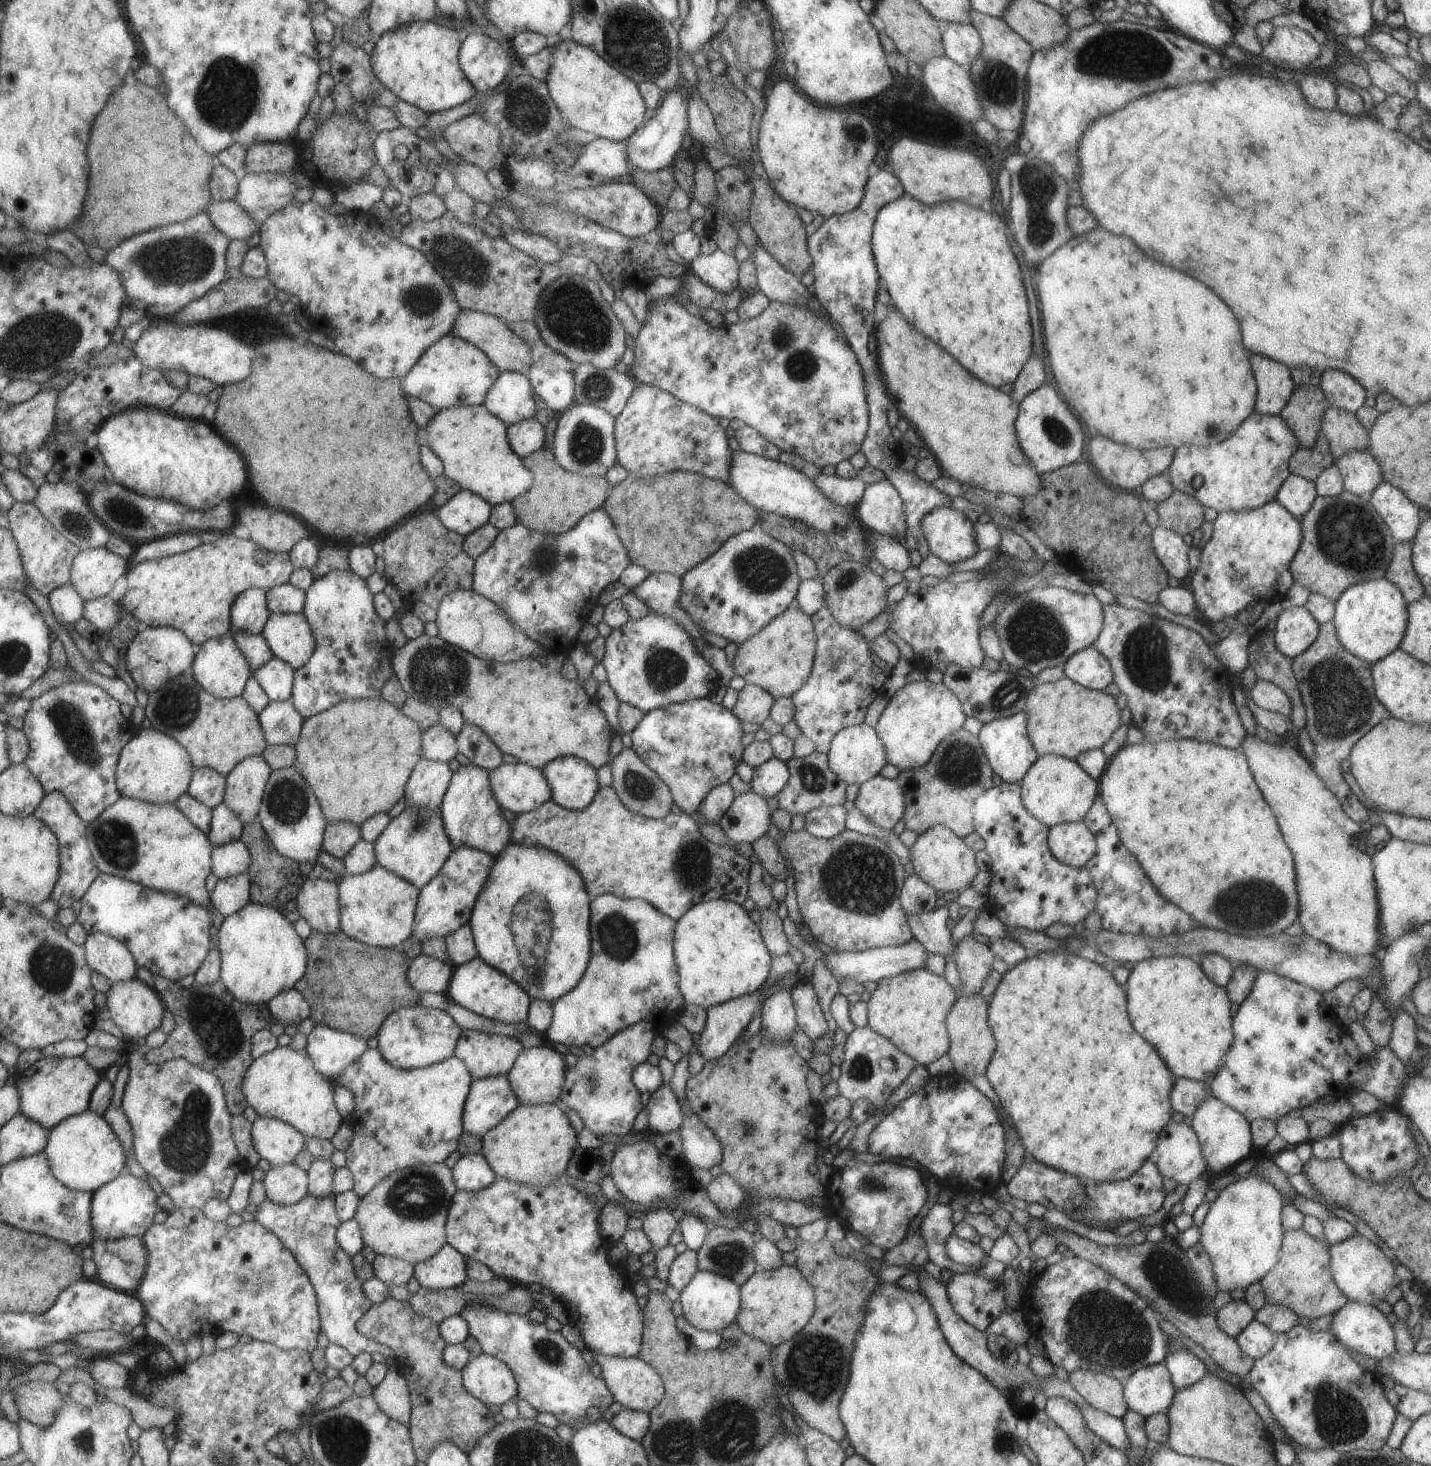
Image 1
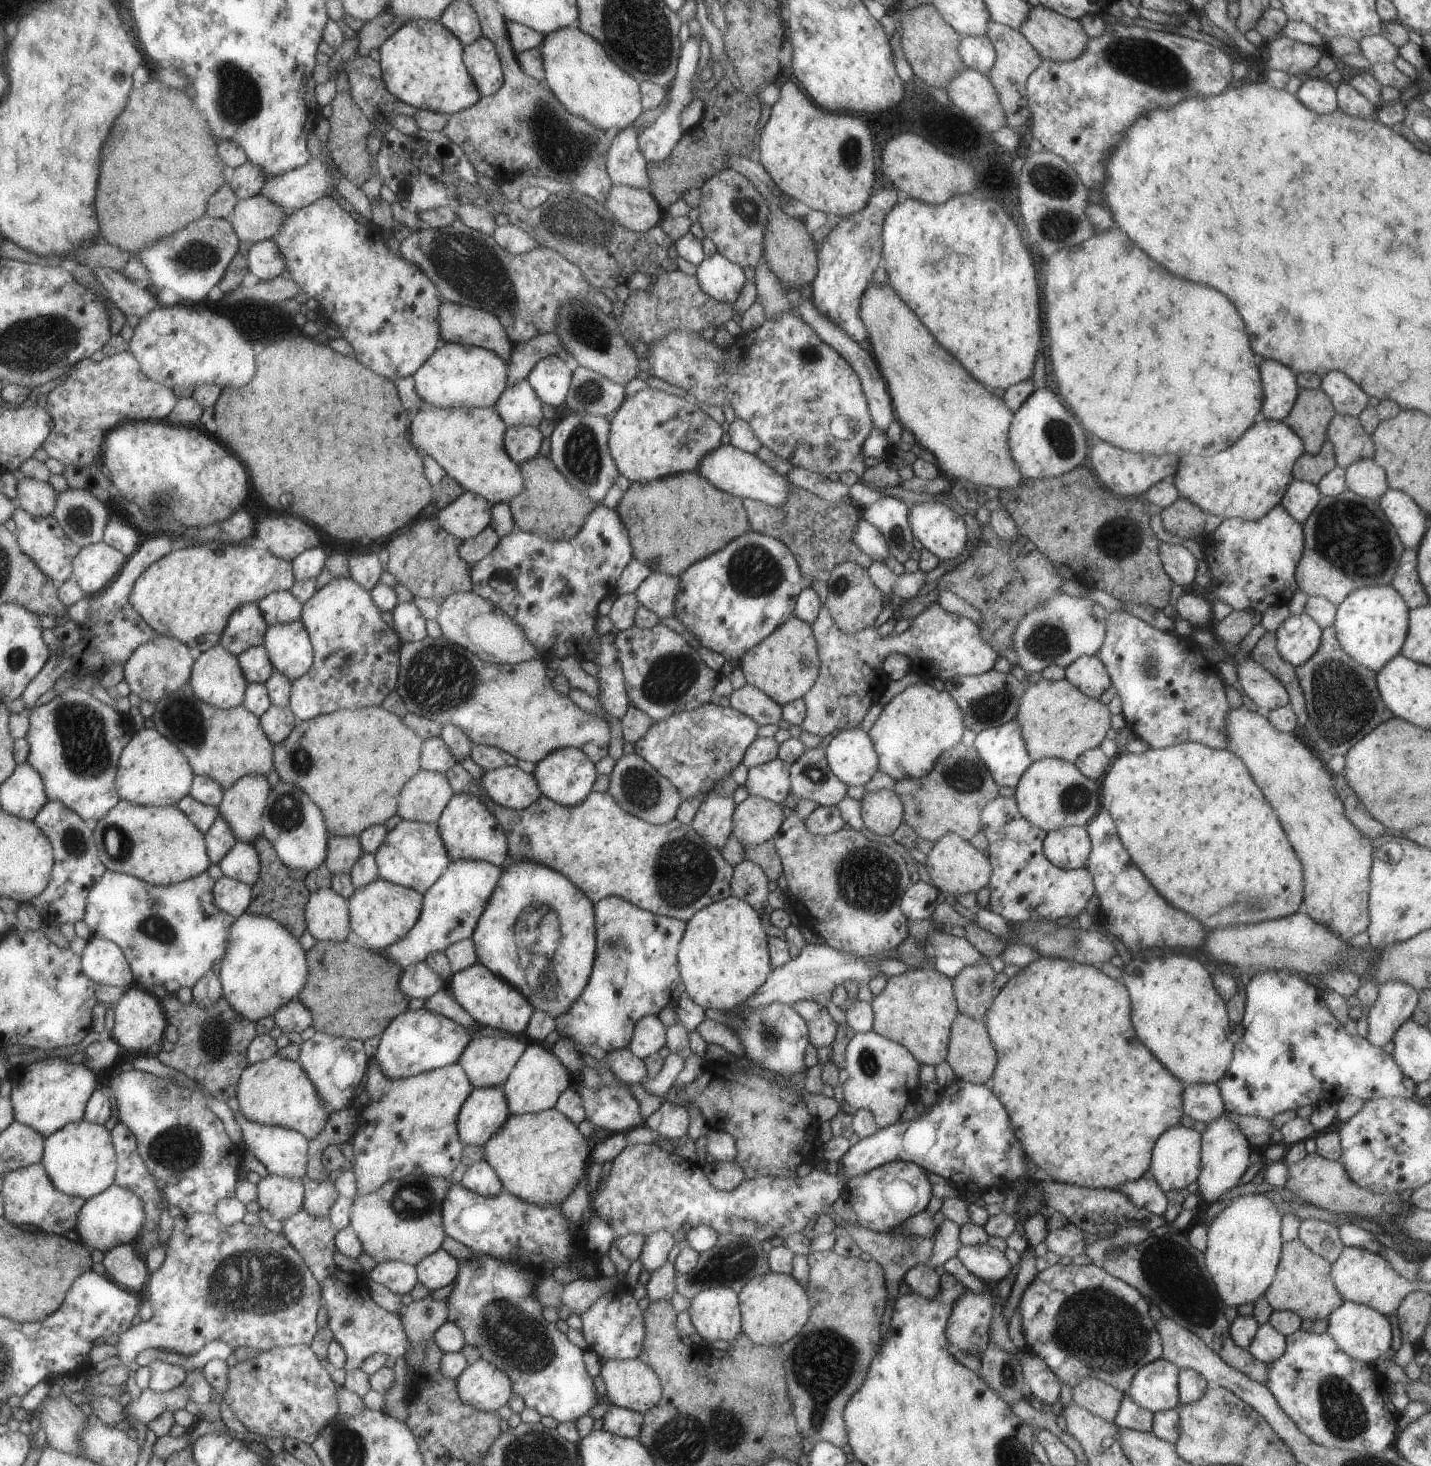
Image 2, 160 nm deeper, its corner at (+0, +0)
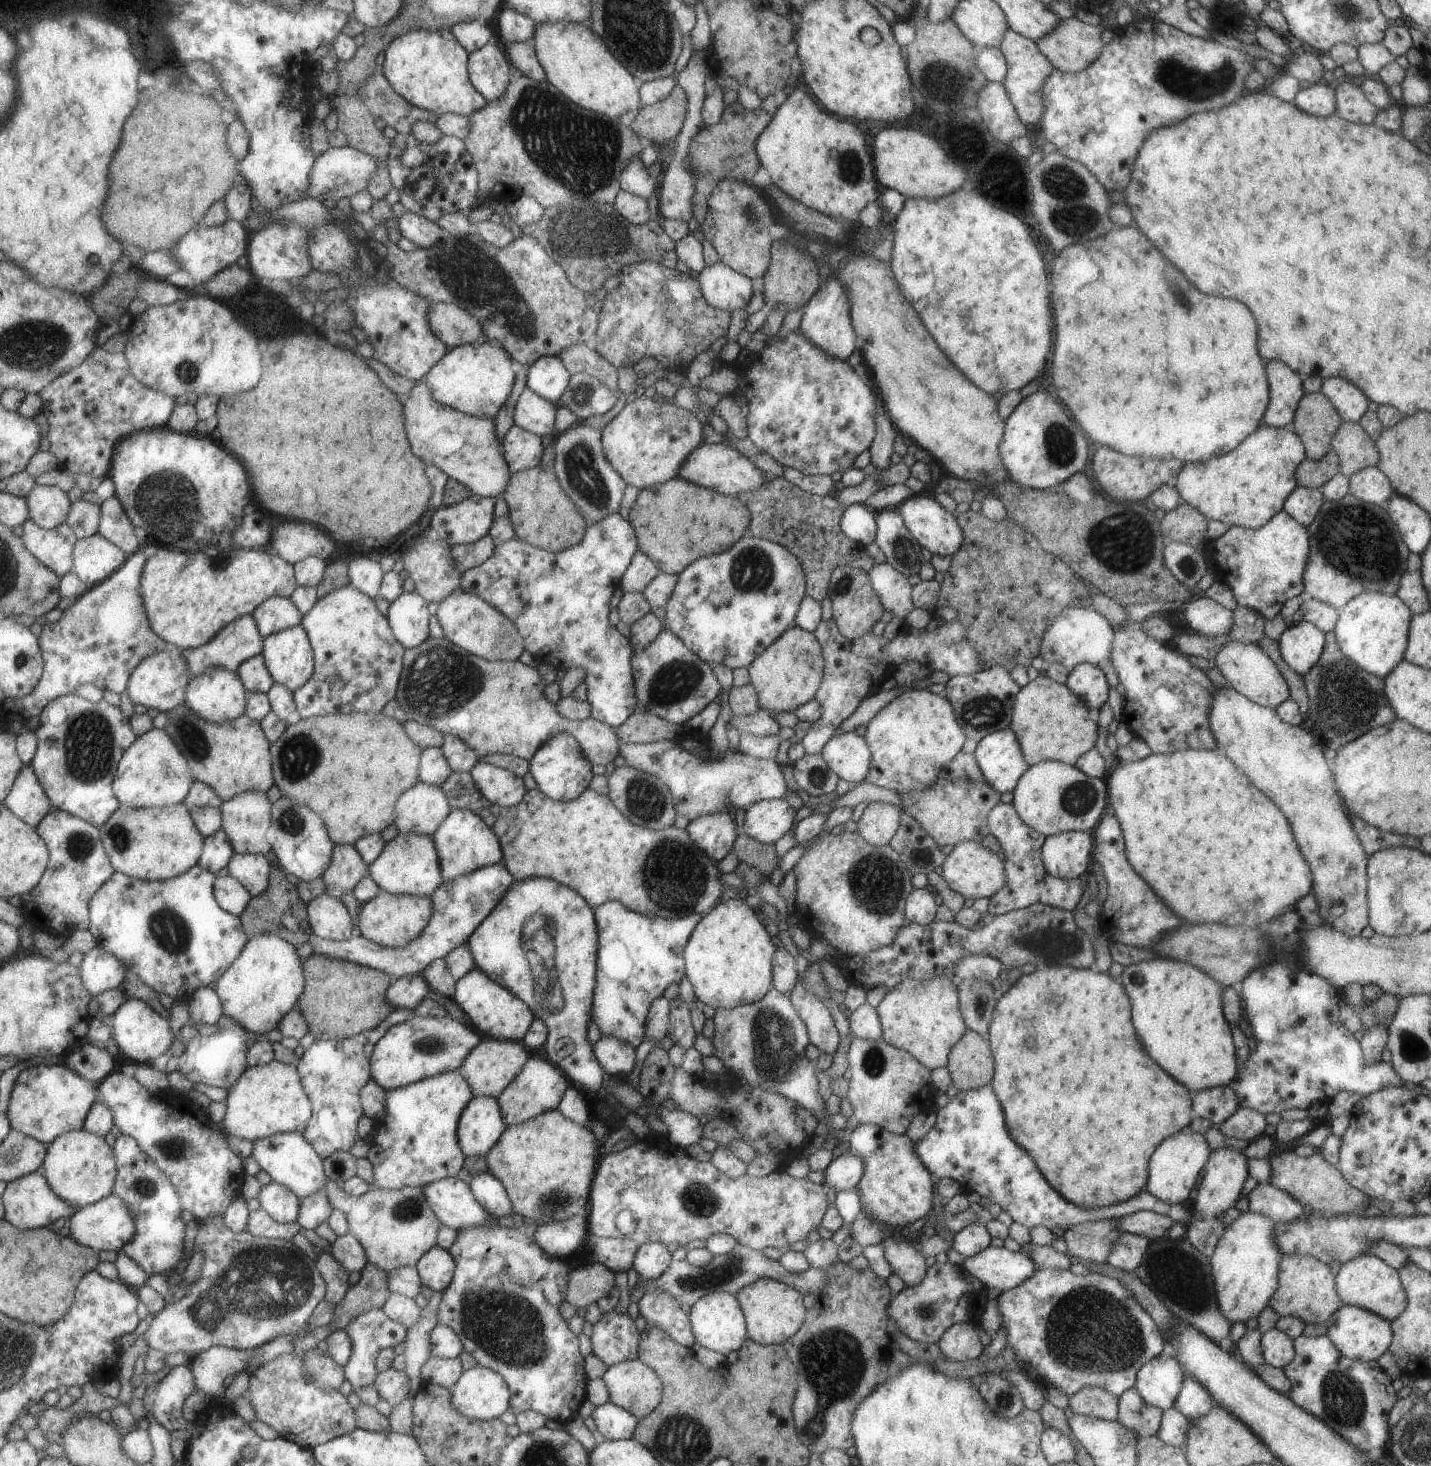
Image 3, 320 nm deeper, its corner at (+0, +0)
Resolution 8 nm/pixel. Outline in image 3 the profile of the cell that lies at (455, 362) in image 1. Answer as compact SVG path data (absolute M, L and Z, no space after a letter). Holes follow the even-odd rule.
M484 339L475 344L447 349L441 360L434 364L421 379L429 387L431 396L443 406L451 407L453 410L477 418L487 417L493 419L510 395L516 375L515 370L515 363L510 359L506 350L501 348L499 344Z

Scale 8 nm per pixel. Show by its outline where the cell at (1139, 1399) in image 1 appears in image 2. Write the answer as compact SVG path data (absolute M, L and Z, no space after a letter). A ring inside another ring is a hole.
M1162 1356L1152 1360L1133 1375L1127 1395L1134 1403L1152 1413L1175 1408L1180 1405L1178 1370L1178 1366Z

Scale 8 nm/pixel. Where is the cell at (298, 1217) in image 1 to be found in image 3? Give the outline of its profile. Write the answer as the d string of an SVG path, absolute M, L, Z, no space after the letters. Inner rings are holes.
M380 1308L358 1314L348 1325L343 1328L351 1341L351 1354L343 1368L344 1377L353 1389L360 1389L373 1384L378 1370L376 1369L376 1356L385 1347L393 1347L404 1340L405 1328L387 1315Z

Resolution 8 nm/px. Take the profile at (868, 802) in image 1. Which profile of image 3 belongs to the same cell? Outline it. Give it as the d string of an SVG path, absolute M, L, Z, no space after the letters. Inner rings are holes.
M877 801L863 804L856 832L873 846L887 845L899 826L900 814L901 808L890 803Z

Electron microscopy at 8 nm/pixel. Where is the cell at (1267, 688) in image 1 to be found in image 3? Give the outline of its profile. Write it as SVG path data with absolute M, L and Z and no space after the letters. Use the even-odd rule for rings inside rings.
M1230 638L1221 645L1211 660L1216 664L1221 676L1239 694L1258 705L1275 708L1289 697L1285 679L1267 653L1258 646L1258 643L1244 643Z

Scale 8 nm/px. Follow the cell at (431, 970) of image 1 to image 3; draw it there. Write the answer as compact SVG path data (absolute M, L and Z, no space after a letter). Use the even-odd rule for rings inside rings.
M407 975L393 978L384 992L386 1003L393 1009L405 1009L413 1012L429 990L421 975Z

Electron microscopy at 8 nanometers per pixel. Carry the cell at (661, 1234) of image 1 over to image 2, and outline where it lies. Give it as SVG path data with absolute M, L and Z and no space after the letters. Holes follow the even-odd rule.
M657 1231L646 1236L638 1256L641 1266L649 1274L660 1269L667 1261L667 1253L673 1245L673 1237L668 1232Z

